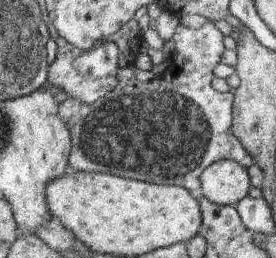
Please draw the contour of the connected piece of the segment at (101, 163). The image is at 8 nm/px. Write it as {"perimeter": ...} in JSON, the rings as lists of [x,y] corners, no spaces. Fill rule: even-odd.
{"perimeter":[[[210,20],[198,30],[186,28],[178,22],[170,40],[174,44],[173,56],[169,59],[169,68],[160,74],[160,78],[155,76],[146,83],[135,77],[120,78],[119,85],[113,91],[91,105],[76,97],[67,98],[61,103],[61,117],[73,136],[70,166],[77,171],[110,173],[160,185],[178,185],[187,189],[195,198],[199,198],[200,176],[210,164],[222,159],[232,159],[244,168],[254,165],[250,152],[233,135],[234,92],[218,92],[218,88],[210,84],[213,68],[219,63],[224,49],[222,33]],[[154,79],[160,80],[156,88]]]}

